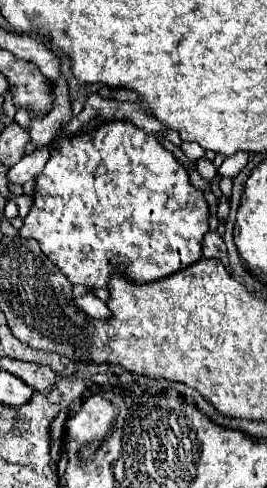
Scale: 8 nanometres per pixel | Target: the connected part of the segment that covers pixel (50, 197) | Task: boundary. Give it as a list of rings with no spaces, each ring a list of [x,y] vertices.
[[[114,120],[114,122],[102,124],[100,128],[88,132],[88,134],[76,134],[76,136],[64,140],[58,148],[50,148],[50,158],[48,158],[42,174],[36,178],[34,206],[32,206],[30,214],[24,218],[24,226],[18,230],[18,236],[36,240],[40,244],[42,252],[48,256],[48,260],[54,262],[54,266],[58,266],[72,284],[108,288],[112,274],[122,274],[126,280],[132,280],[134,284],[150,284],[150,282],[168,278],[182,268],[196,264],[202,258],[202,238],[206,232],[208,232],[208,204],[204,200],[204,194],[190,184],[188,172],[184,170],[184,166],[162,146],[162,142],[158,140],[156,134],[146,134],[142,128],[138,128],[136,124],[132,124],[128,120]]]

